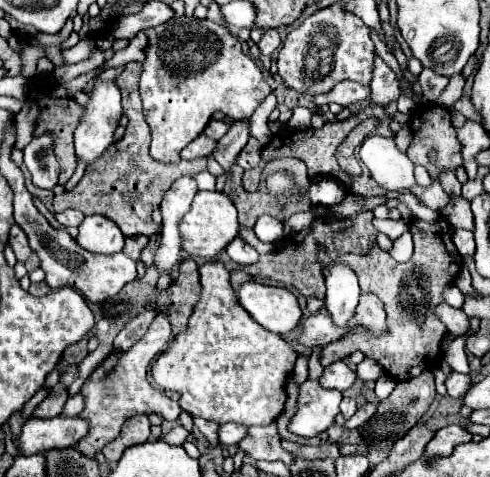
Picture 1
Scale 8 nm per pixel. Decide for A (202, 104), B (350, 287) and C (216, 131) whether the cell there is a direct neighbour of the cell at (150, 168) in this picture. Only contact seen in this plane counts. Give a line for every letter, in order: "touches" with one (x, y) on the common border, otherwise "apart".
A: touches (148, 124)
B: apart
C: apart

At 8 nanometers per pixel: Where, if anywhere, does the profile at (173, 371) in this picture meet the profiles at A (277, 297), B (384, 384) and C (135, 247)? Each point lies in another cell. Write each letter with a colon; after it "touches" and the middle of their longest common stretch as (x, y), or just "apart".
A: touches (254, 319)
B: apart
C: apart

